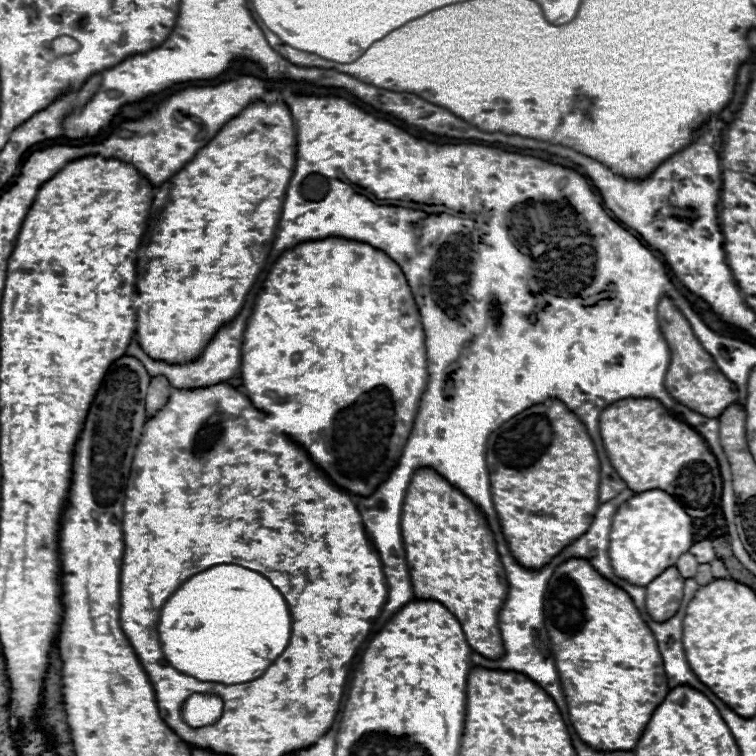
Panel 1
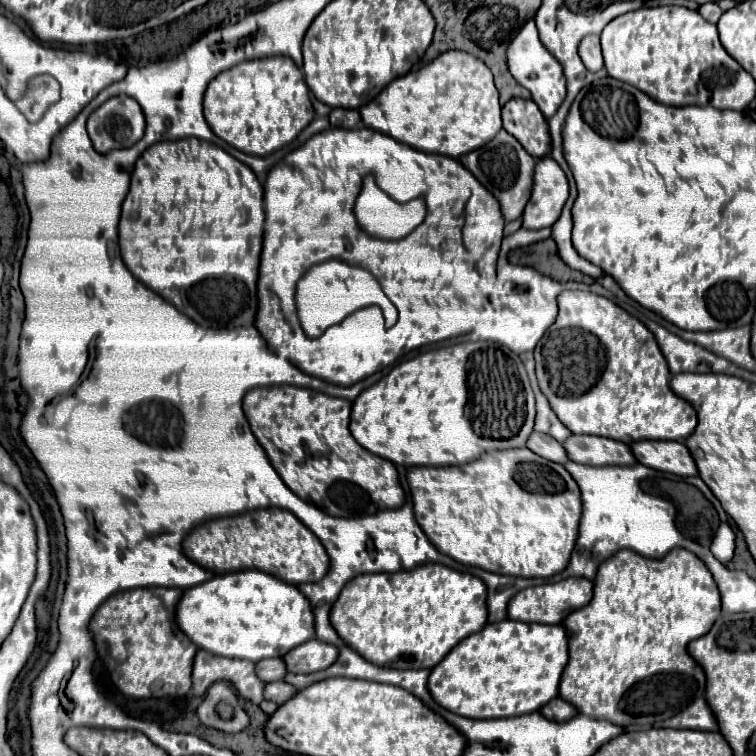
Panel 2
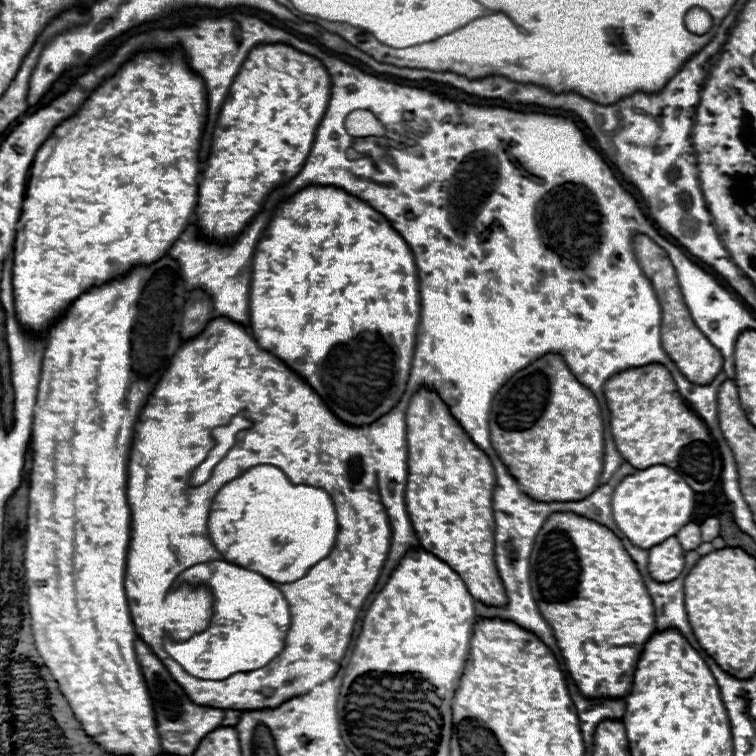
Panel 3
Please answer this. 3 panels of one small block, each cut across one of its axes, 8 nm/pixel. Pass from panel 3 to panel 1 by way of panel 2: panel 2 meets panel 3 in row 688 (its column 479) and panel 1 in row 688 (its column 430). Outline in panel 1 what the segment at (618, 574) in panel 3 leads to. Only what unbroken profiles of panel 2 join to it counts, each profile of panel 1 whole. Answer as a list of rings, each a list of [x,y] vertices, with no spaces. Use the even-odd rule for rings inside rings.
[[[568,558],[562,564],[558,564],[554,568],[554,574],[548,580],[548,592],[546,592],[546,604],[544,604],[544,626],[548,628],[548,638],[552,642],[552,656],[556,660],[556,668],[562,680],[562,688],[564,688],[564,696],[568,702],[568,714],[570,714],[570,724],[574,726],[576,734],[590,744],[596,750],[632,750],[638,742],[638,738],[642,736],[652,712],[660,706],[660,702],[666,698],[668,694],[668,680],[666,680],[666,672],[664,672],[664,664],[662,664],[662,656],[658,650],[658,644],[654,640],[652,630],[648,628],[648,624],[642,620],[640,612],[636,610],[634,602],[630,600],[630,596],[616,584],[612,584],[610,580],[606,580],[600,572],[594,570],[594,566],[590,566],[588,560],[584,558]]]

